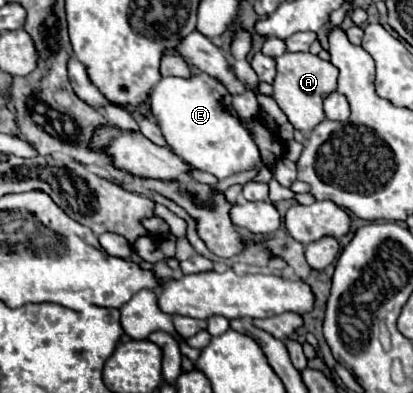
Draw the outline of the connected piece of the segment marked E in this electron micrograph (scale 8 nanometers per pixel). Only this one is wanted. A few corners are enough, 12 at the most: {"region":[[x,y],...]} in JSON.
{"region":[[207,73],[161,79],[151,113],[169,147],[217,179],[259,147]]}

